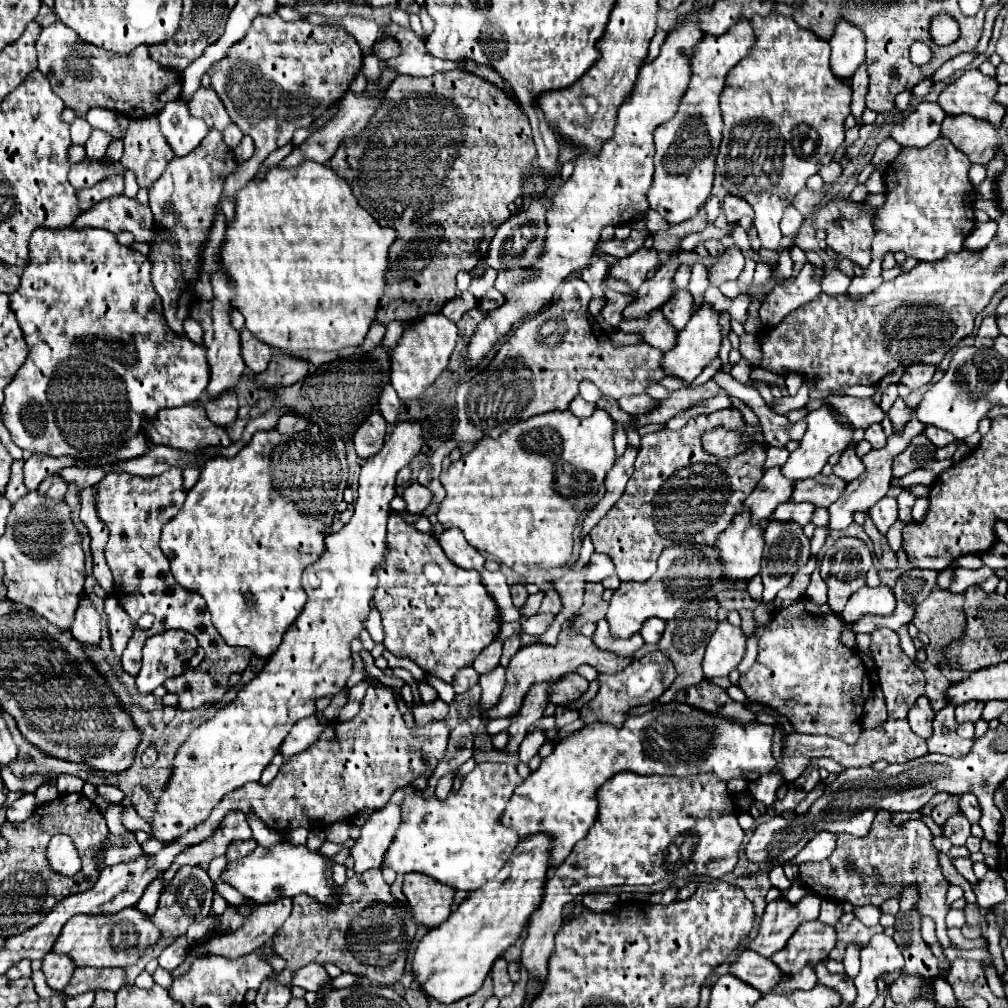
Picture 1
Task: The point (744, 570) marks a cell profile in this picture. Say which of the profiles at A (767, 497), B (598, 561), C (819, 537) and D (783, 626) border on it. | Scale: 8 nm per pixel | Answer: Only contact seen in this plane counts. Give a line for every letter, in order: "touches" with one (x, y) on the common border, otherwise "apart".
A: touches (750, 515)
B: apart
C: apart
D: apart

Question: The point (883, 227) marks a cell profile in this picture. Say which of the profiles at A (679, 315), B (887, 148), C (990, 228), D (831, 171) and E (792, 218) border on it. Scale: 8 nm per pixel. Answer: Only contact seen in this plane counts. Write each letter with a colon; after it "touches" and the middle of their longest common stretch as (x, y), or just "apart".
A: apart
B: touches (894, 158)
C: touches (968, 234)
D: apart
E: apart

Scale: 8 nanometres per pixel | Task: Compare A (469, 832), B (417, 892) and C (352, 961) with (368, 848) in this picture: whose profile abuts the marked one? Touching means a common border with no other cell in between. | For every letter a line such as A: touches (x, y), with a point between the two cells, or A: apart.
A: touches (399, 824)
B: apart
C: touches (367, 869)

